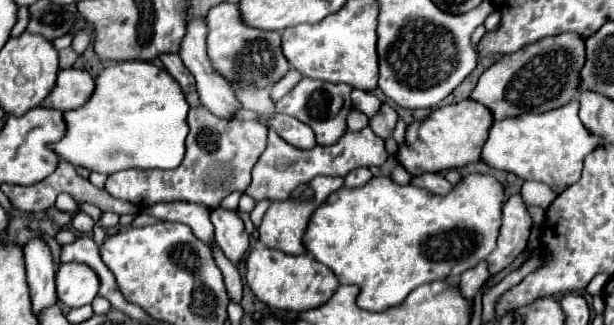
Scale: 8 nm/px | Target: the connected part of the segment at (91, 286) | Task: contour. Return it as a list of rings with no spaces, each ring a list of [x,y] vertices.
[[[70,263],[60,265],[56,271],[56,293],[58,299],[68,307],[90,305],[98,295],[98,277],[88,265]]]

